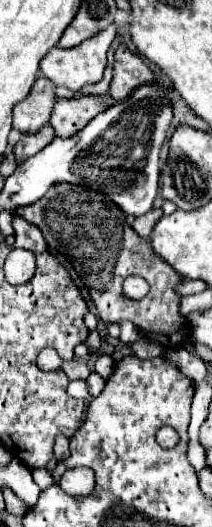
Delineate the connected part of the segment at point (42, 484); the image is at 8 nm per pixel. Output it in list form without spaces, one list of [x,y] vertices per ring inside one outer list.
[[[45,468],[33,470],[33,478],[35,478],[35,484],[37,484],[41,490],[45,490],[45,488],[49,488],[49,486],[53,484],[53,478],[51,478],[49,470],[45,470]]]

